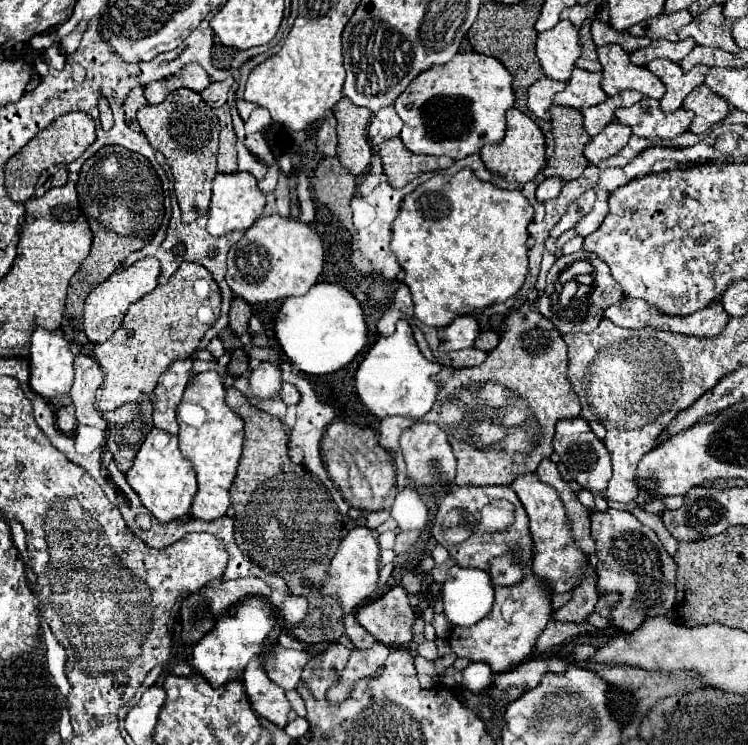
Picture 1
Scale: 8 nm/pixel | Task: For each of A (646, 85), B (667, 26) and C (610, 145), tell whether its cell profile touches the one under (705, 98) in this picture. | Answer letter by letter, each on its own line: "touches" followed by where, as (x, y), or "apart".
A: apart
B: apart
C: apart

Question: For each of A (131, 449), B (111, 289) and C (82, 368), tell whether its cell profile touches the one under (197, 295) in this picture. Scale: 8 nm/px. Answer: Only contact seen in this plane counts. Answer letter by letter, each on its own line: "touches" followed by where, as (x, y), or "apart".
A: touches (126, 403)
B: touches (127, 312)
C: touches (101, 369)

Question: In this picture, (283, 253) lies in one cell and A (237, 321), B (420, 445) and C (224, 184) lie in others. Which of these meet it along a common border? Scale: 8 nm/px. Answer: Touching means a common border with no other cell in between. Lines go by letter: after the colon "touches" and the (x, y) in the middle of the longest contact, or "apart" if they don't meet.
A: touches (243, 299)
B: apart
C: touches (253, 224)

